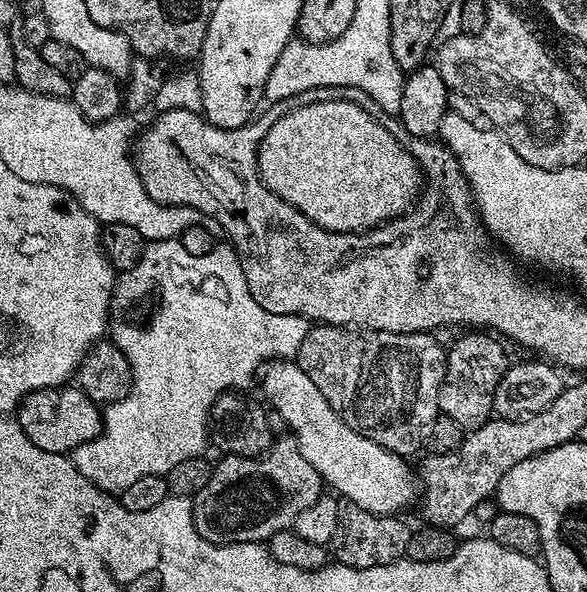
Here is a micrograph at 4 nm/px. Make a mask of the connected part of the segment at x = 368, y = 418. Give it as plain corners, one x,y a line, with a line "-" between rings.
317,323
303,339
295,360
303,371
307,371
307,376
315,382
315,387
323,391
323,399
331,403
347,427
359,431
359,435
367,435
367,439
387,447
387,451
409,459
420,445
422,448
433,420
439,416
437,400
445,374
447,349
433,337
436,336
429,331
396,333

